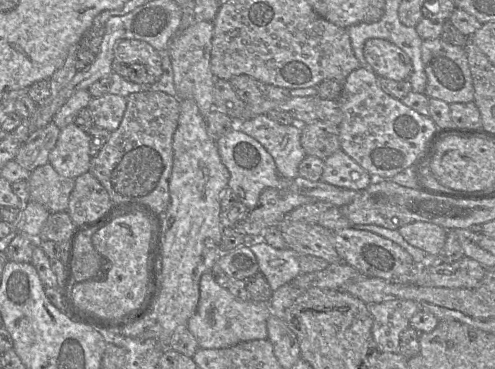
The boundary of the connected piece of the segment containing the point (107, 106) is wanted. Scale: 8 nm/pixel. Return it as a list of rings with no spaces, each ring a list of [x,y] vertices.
[[[107,93],[96,98],[92,97],[88,109],[96,127],[113,132],[119,127],[126,106],[126,97]]]

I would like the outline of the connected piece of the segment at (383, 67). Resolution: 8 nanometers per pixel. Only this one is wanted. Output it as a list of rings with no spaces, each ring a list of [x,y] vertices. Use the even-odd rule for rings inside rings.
[[[371,38],[364,44],[364,57],[368,67],[377,77],[395,81],[409,79],[412,62],[409,56],[392,42]]]

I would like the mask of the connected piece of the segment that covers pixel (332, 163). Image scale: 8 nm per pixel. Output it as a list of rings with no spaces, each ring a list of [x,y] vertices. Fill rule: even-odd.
[[[341,149],[324,160],[320,181],[354,191],[363,191],[371,184],[369,173]],[[352,172],[359,174],[358,180],[352,180]]]

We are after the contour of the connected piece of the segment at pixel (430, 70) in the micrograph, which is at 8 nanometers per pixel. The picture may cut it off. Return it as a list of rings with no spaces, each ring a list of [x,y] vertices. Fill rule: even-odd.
[[[441,38],[423,40],[421,57],[427,78],[424,94],[428,98],[439,99],[448,104],[473,102],[474,87],[472,76],[463,47],[449,44]]]

